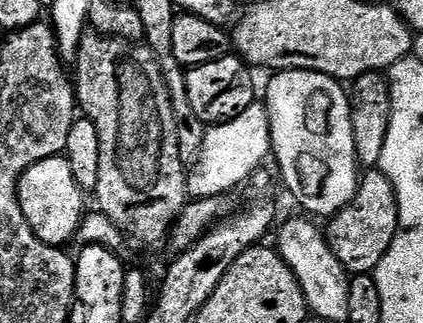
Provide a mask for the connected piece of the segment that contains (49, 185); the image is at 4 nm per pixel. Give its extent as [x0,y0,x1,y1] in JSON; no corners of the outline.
[17,157,87,247]

